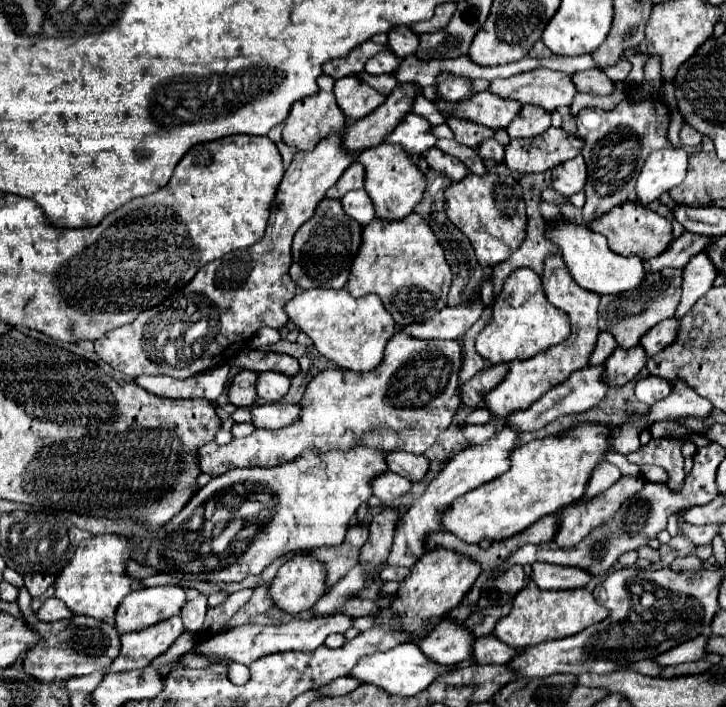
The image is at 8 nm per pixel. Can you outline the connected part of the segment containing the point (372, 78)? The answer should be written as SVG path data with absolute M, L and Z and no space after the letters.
M363 71L363 73L359 73L359 79L363 79L369 87L373 87L375 91L379 91L385 97L397 87L397 81L391 73L389 75L369 75L369 73Z

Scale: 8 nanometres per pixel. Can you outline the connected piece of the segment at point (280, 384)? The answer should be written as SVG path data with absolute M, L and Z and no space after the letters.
M259 373L257 377L257 395L265 401L281 401L289 391L291 379L281 373Z

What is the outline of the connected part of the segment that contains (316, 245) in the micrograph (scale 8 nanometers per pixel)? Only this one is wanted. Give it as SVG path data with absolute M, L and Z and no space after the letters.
M353 161L347 167L347 171L341 175L337 185L327 191L327 197L333 197L333 199L323 199L317 205L313 217L309 221L305 221L301 225L301 229L295 233L293 265L289 269L289 275L297 287L301 287L301 289L343 289L347 285L349 269L361 247L363 225L359 225L355 219L351 219L343 211L339 199L347 191L361 189L363 181L365 181L365 169L359 161Z

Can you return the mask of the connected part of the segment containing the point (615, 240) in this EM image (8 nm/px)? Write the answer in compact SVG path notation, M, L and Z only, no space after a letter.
M625 201L625 205L617 205L617 209L611 209L609 213L605 213L605 217L599 217L589 227L593 231L605 235L611 251L615 251L617 255L623 255L623 257L637 255L643 261L657 257L673 241L673 225L667 217L663 217L647 207L641 207L639 203L631 203L631 201Z

